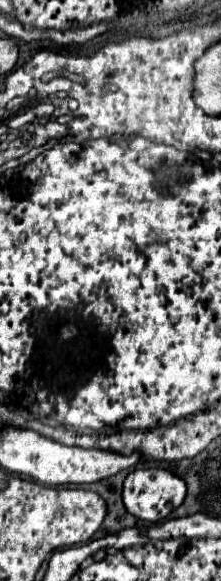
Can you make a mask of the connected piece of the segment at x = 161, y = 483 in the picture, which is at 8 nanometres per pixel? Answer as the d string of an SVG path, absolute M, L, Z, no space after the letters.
M147 467L147 469L131 471L127 475L125 485L123 485L123 503L125 503L127 511L131 515L135 515L137 519L155 523L159 519L165 519L173 509L177 509L183 503L185 493L187 493L185 481L181 477L177 477L173 471L161 469L161 467Z

